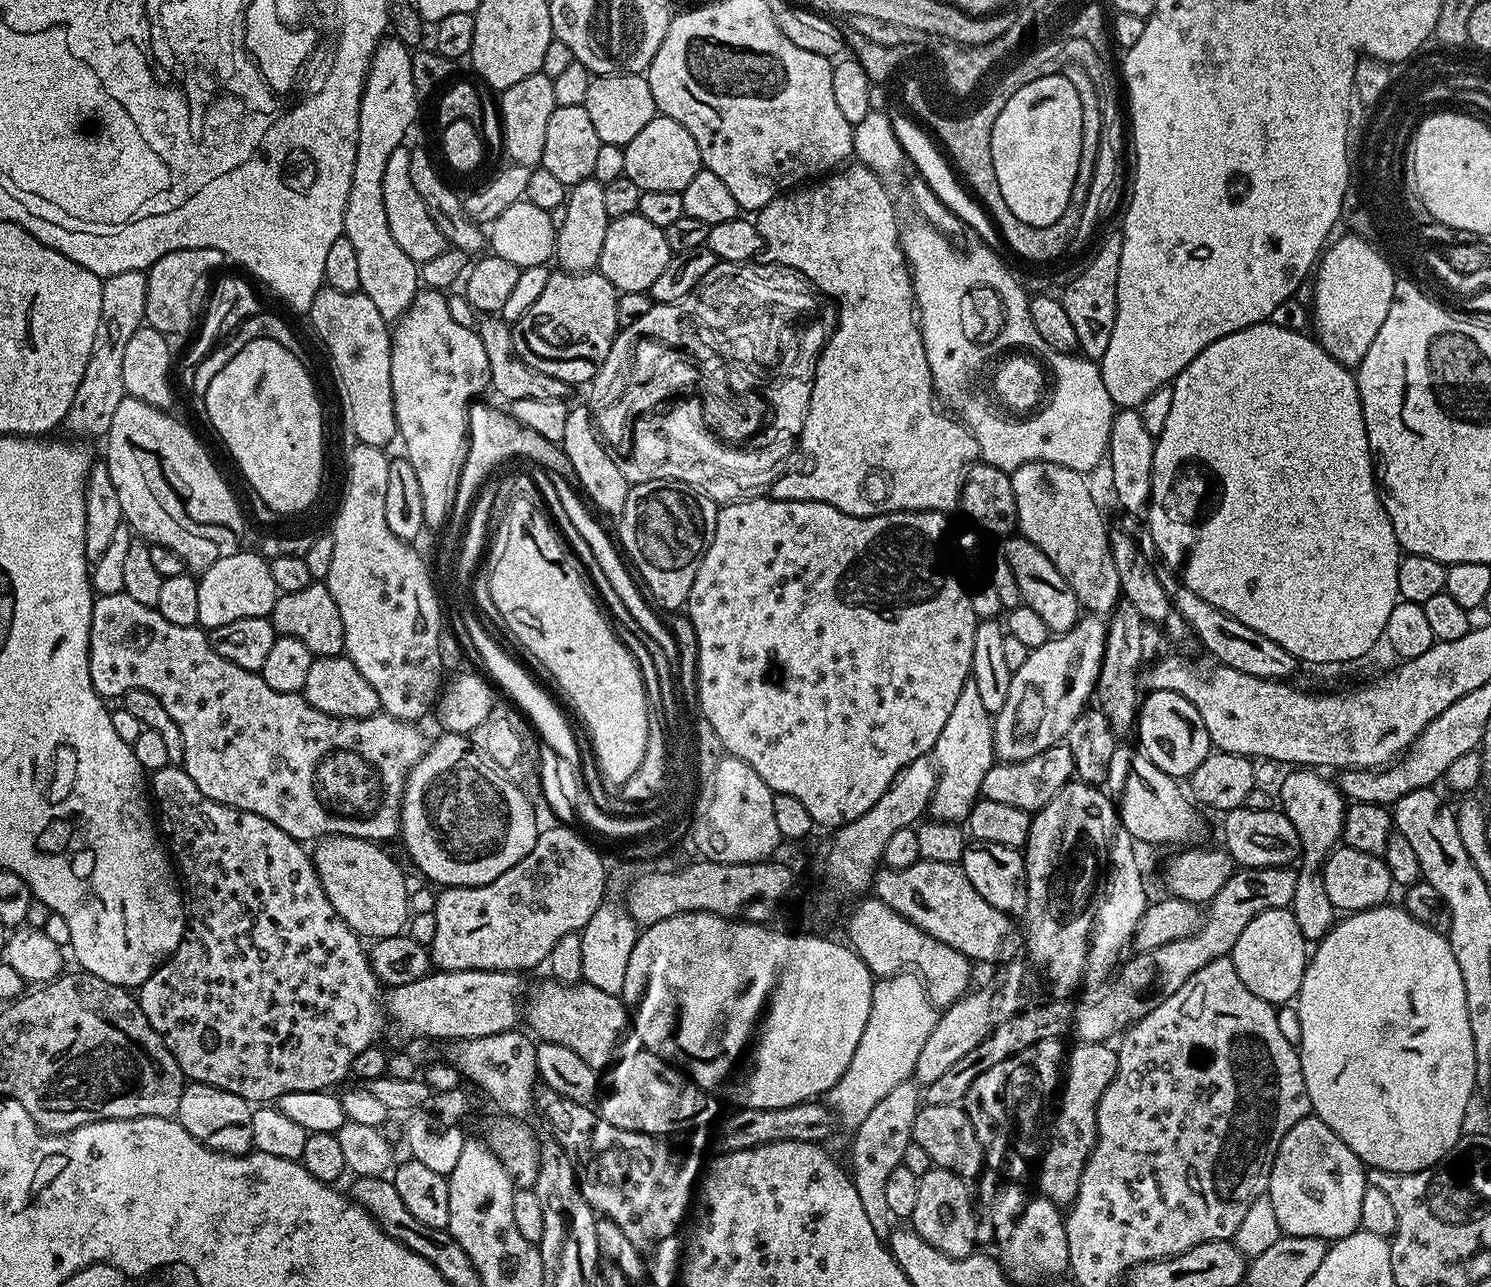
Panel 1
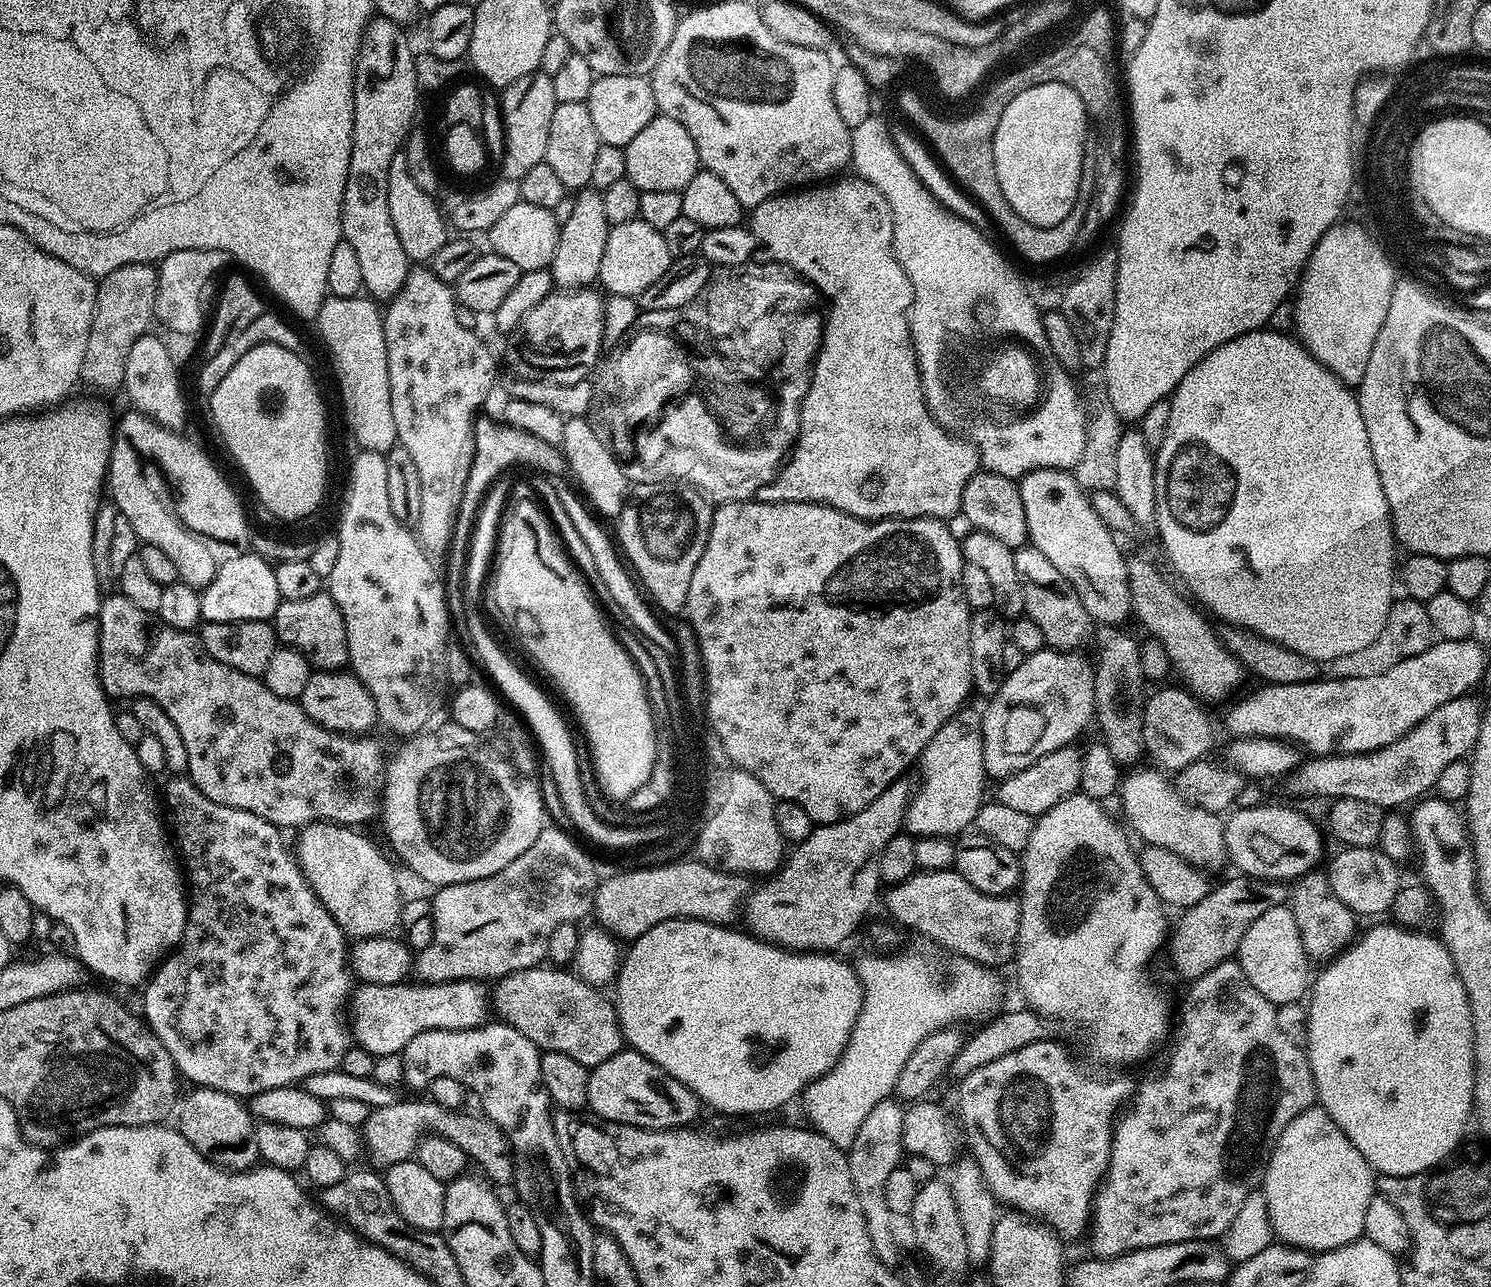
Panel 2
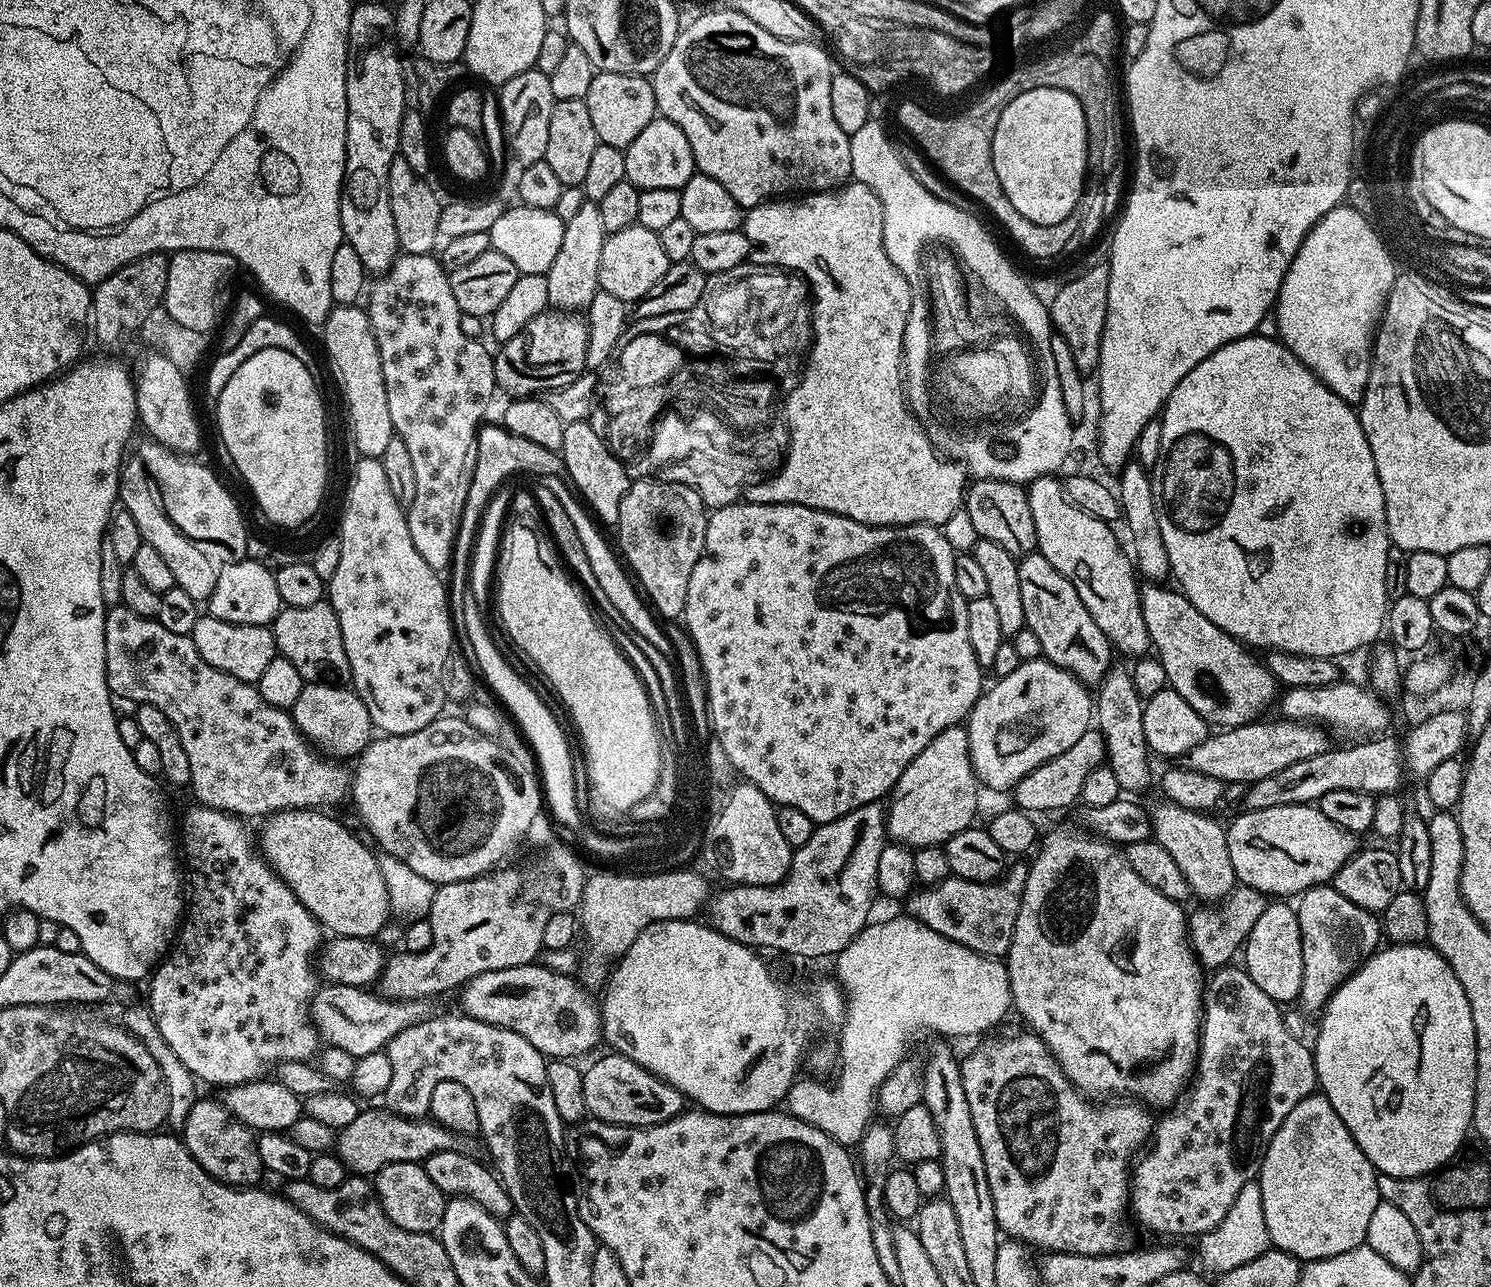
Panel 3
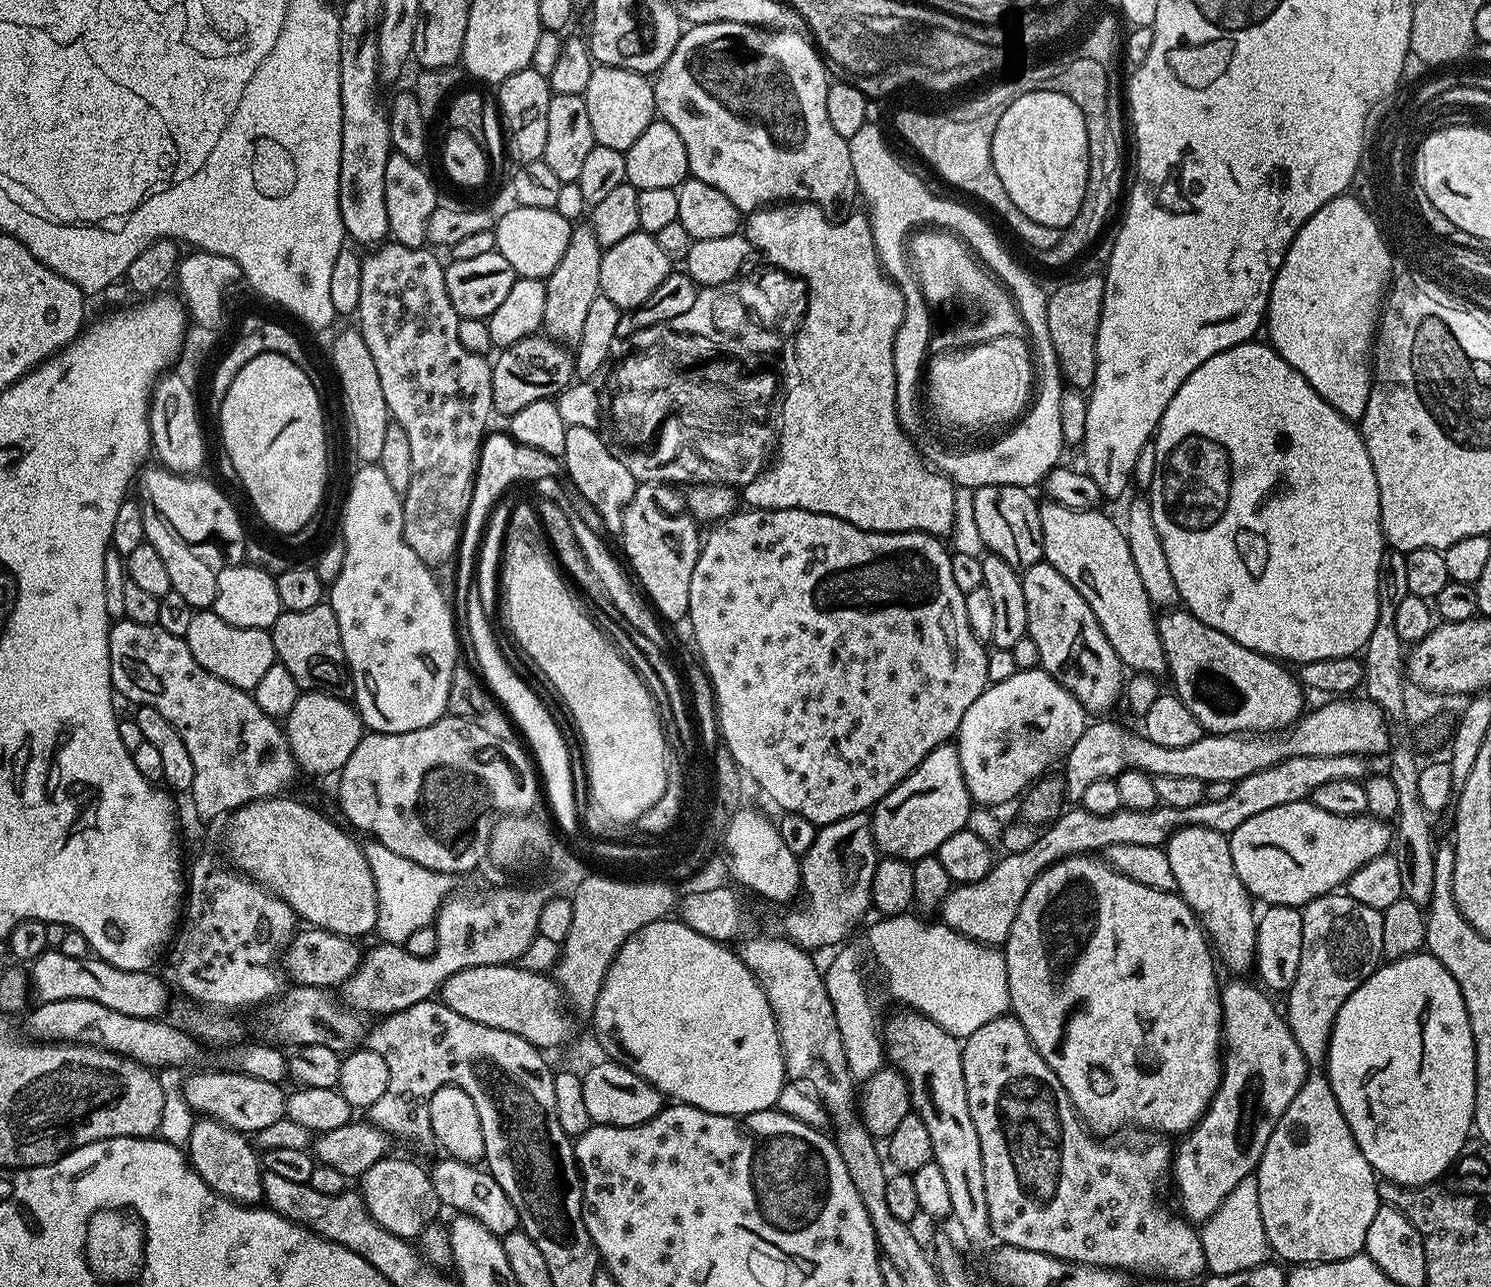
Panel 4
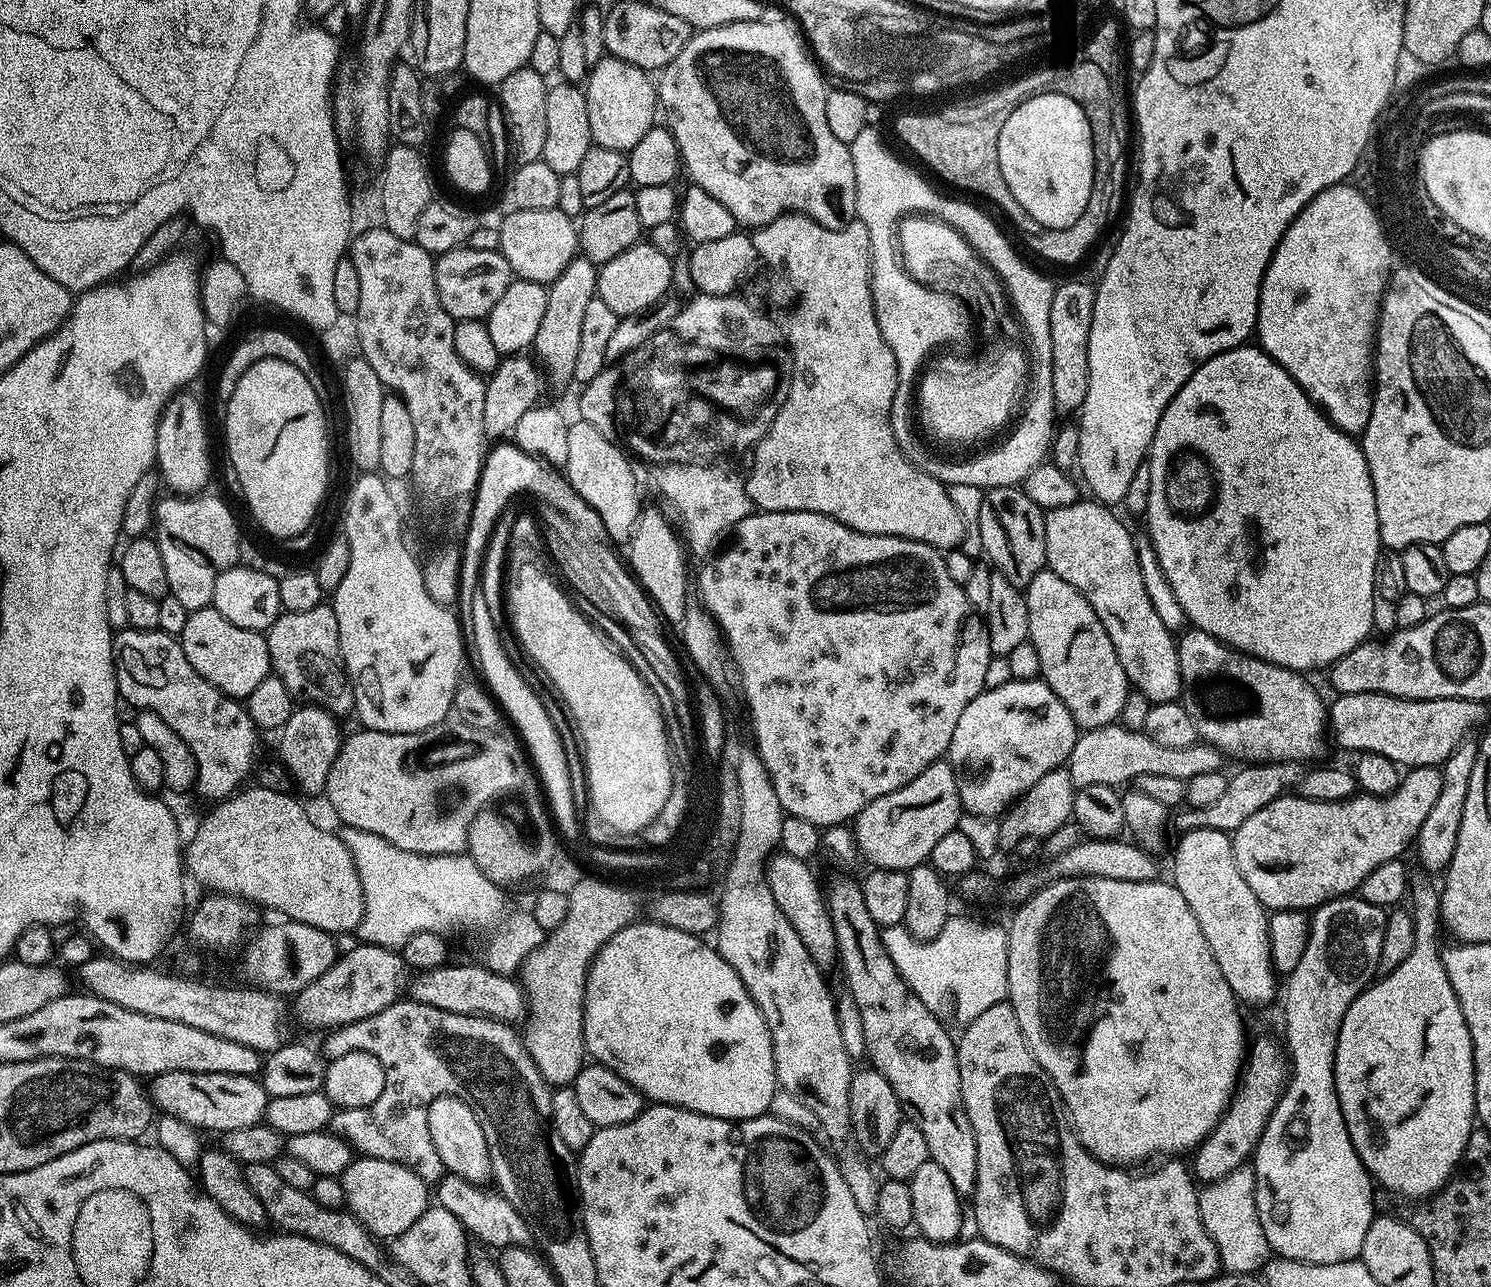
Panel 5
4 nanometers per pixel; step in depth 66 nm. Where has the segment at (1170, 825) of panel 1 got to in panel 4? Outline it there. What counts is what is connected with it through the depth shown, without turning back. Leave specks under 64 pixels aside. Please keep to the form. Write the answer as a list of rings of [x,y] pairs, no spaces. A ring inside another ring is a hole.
[[[1186,826],[1179,828],[1177,832],[1169,837],[1166,851],[1170,858],[1170,870],[1174,870],[1174,882],[1176,892],[1180,899],[1191,906],[1196,919],[1200,921],[1215,955],[1229,968],[1232,974],[1244,974],[1253,967],[1256,954],[1256,922],[1257,917],[1252,916],[1253,897],[1248,895],[1246,886],[1238,878],[1234,870],[1234,858],[1230,854],[1228,836],[1223,832],[1206,830],[1202,826]]]

